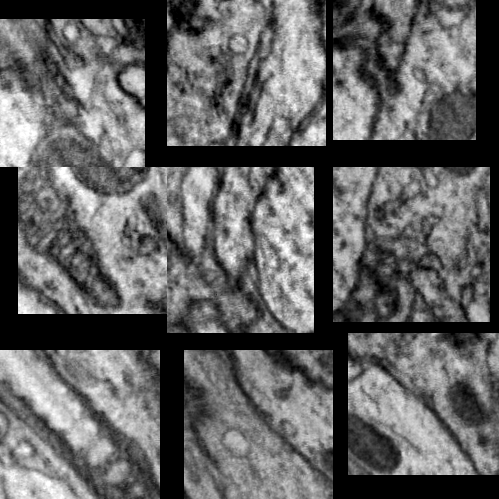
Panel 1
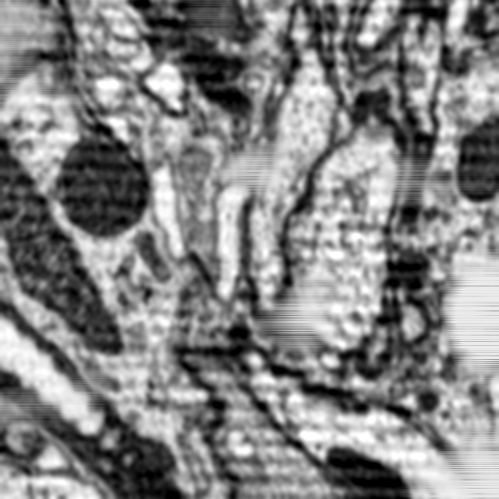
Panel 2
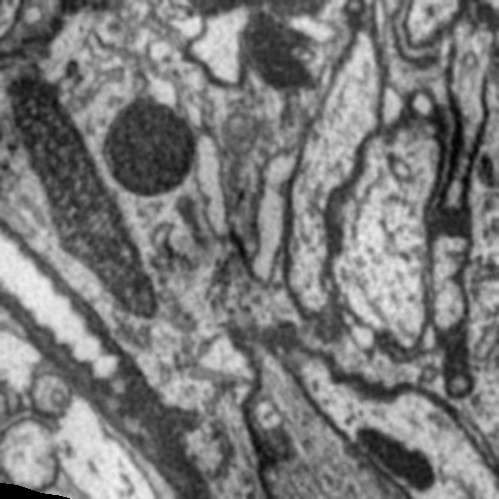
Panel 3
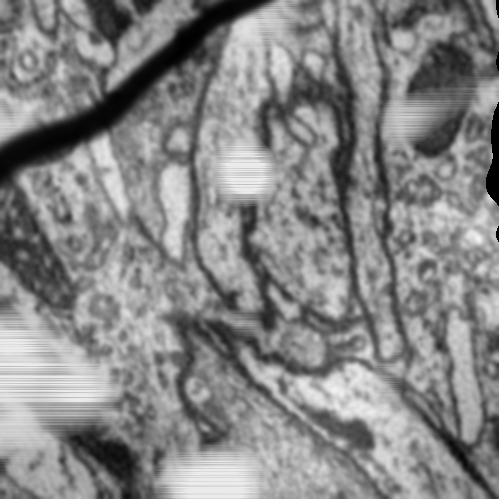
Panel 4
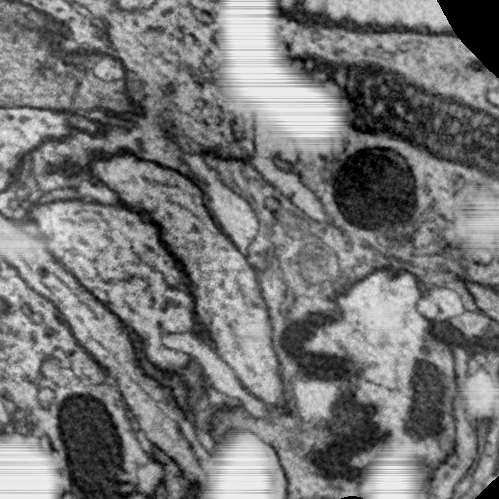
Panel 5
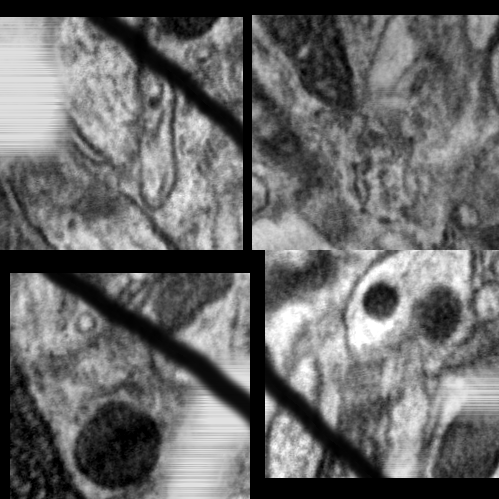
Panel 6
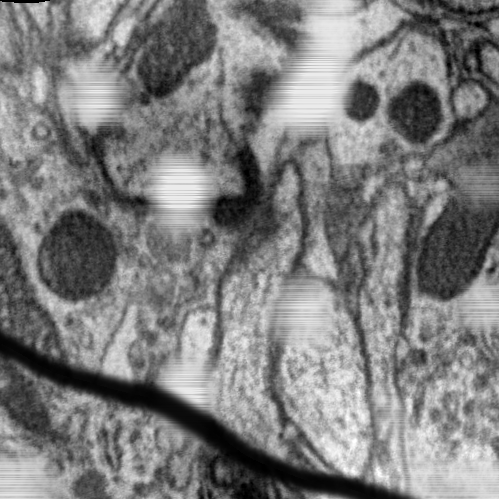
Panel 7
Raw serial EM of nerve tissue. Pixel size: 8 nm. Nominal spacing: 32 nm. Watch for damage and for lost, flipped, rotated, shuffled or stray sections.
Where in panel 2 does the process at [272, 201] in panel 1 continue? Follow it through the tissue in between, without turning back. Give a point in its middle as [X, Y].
[337, 244]

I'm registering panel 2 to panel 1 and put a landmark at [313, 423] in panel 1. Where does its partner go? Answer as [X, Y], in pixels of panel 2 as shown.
[316, 421]

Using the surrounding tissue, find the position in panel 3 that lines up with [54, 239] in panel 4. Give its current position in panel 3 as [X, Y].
[146, 256]

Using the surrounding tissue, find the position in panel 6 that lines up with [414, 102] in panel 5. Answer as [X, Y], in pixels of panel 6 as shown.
[26, 487]

